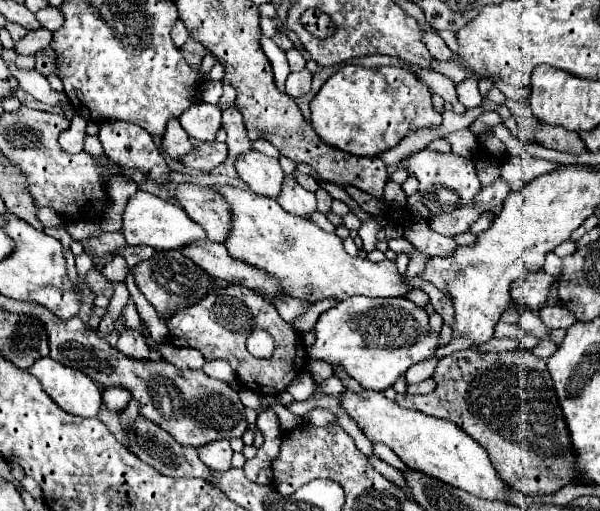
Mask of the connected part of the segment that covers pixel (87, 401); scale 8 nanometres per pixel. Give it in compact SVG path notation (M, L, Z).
M51 357L35 361L27 369L37 377L45 393L67 413L79 417L95 417L101 407L101 393L97 385L77 369L65 367Z

